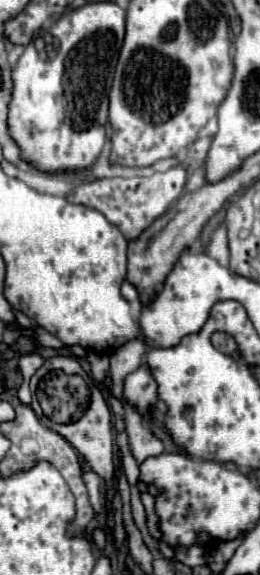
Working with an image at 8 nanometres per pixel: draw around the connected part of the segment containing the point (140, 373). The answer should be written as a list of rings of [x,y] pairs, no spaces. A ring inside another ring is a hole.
[[[141,364],[125,378],[125,398],[141,412],[157,402],[157,382],[147,364]]]

